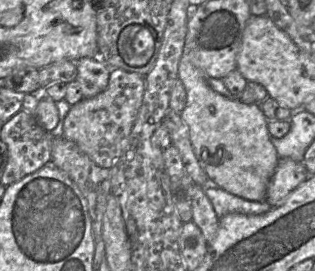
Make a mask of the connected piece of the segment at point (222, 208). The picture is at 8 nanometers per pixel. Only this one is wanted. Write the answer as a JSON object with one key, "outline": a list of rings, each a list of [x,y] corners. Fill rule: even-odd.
{"outline":[[[208,183],[204,188],[219,219],[229,213],[260,215],[272,208],[266,201],[247,200],[211,183]]]}

